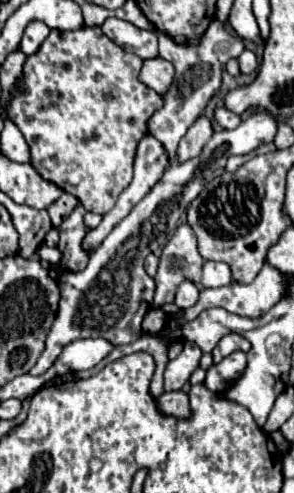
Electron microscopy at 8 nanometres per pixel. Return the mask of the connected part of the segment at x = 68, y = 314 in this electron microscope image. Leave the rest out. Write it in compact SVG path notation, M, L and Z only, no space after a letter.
M256 111L236 129L216 131L202 149L202 155L188 159L184 163L172 163L166 169L166 173L152 187L152 191L110 231L102 245L92 251L86 269L76 273L62 273L58 277L62 295L58 315L48 333L46 349L40 355L38 363L32 367L30 375L46 373L56 363L62 349L76 339L102 337L112 345L124 345L136 341L142 335L140 323L132 323L132 319L136 313L144 315L148 311L150 307L148 299L154 297L156 289L154 279L148 277L148 273L144 271L146 255L150 255L156 243L164 245L164 241L168 241L170 233L178 227L180 215L186 211L190 201L194 201L200 195L206 181L212 181L218 175L218 169L224 171L228 157L236 153L246 155L260 147L262 143L270 143L276 135L276 127L278 121L272 115Z

